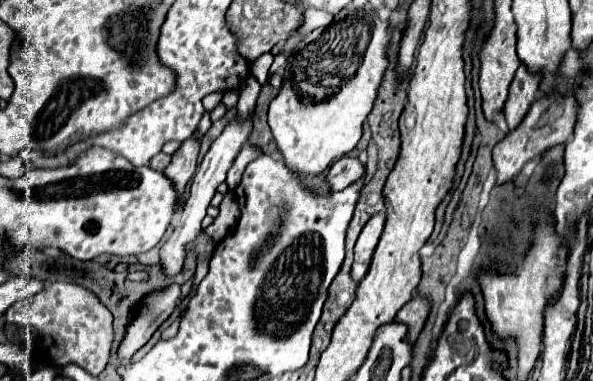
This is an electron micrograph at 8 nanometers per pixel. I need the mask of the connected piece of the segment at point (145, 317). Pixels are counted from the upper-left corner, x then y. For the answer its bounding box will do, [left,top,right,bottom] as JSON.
[119,284,181,360]

